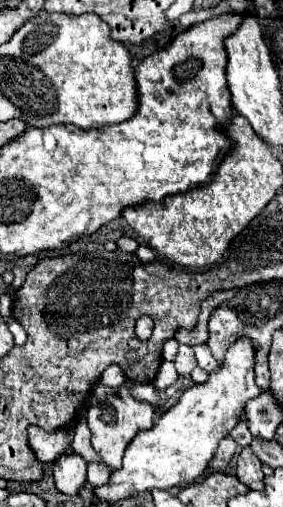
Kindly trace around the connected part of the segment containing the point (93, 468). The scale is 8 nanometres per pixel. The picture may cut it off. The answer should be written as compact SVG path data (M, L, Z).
M90 462L88 464L88 482L92 486L104 486L110 480L110 468L104 462Z

